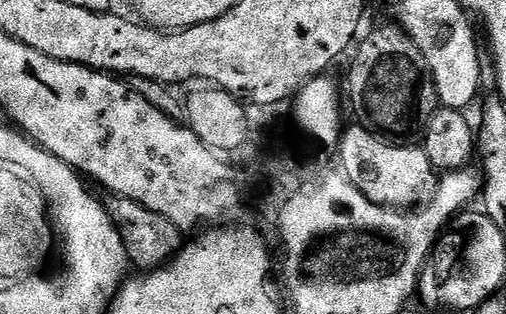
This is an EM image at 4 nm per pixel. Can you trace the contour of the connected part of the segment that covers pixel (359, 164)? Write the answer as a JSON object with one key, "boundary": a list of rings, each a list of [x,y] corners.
{"boundary":[[[357,123],[351,125],[351,129],[349,126],[343,132],[341,142],[336,149],[339,159],[342,160],[340,168],[346,178],[373,205],[386,205],[389,209],[400,210],[413,206],[421,198],[418,196],[422,192],[425,194],[431,184],[432,166],[426,150],[414,143],[391,143],[362,125]]]}

